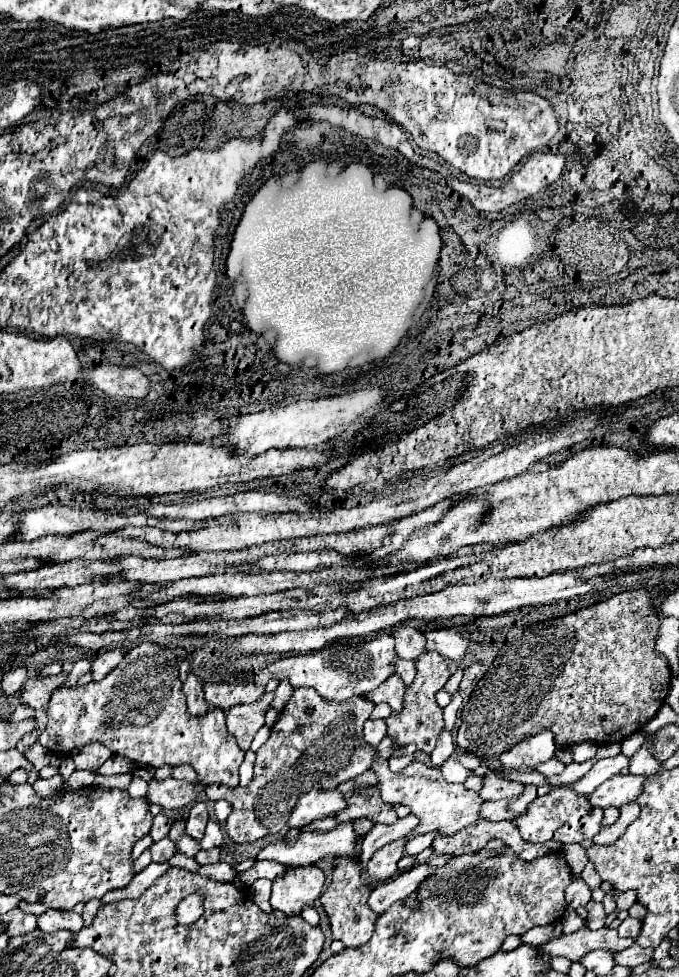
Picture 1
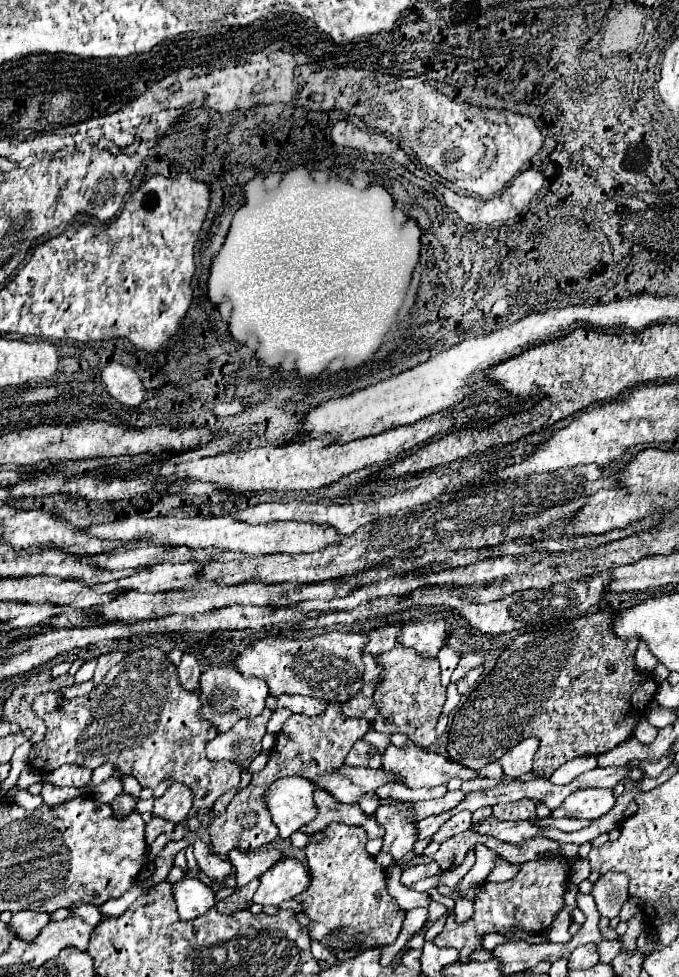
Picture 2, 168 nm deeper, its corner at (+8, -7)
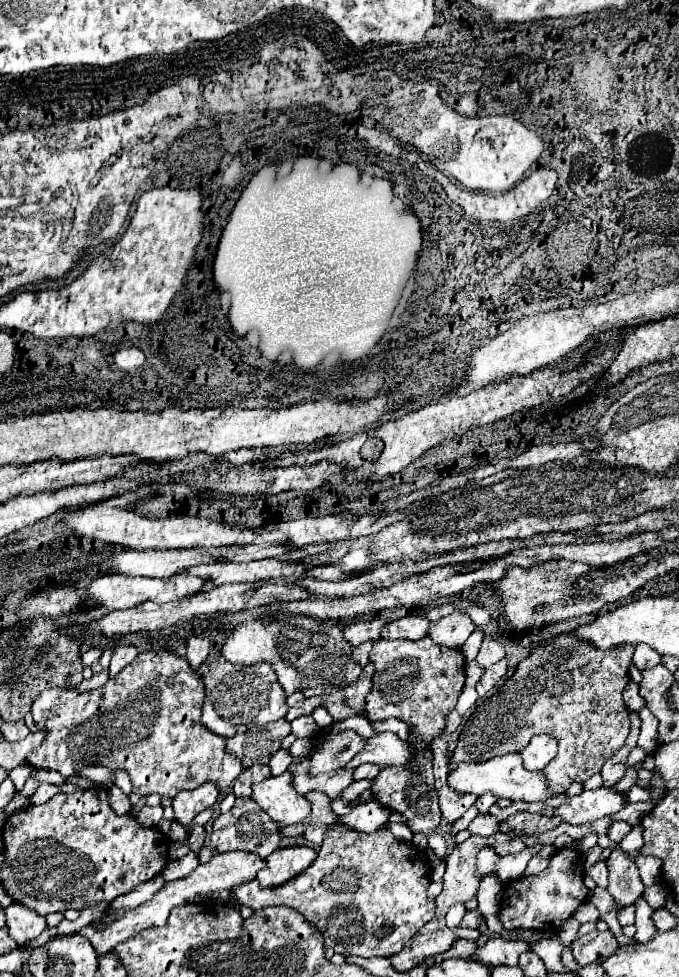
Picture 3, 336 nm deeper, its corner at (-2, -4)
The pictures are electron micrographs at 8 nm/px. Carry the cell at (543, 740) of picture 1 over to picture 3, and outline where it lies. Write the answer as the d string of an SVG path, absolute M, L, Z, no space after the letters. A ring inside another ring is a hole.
M534 736L530 744L520 752L526 770L542 770L556 756L558 742L552 736Z

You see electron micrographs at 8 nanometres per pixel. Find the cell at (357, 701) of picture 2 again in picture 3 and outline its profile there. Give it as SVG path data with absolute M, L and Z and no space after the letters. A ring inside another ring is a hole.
M369 663L363 668L363 671L356 682L356 688L353 688L353 683L348 688L336 690L334 694L330 694L328 698L318 698L318 696L305 698L302 708L290 708L286 720L292 722L298 716L310 714L316 706L326 706L328 712L332 714L332 718L336 722L346 720L350 716L362 716L366 702L366 695L372 687L372 679L375 674L375 668L372 663Z

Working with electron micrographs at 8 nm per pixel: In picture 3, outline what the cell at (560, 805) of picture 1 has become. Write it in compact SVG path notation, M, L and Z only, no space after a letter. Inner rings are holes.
M478 814L468 826L470 834L478 834L478 836L490 836L498 832L498 828L500 828L500 820L494 818L492 814Z

